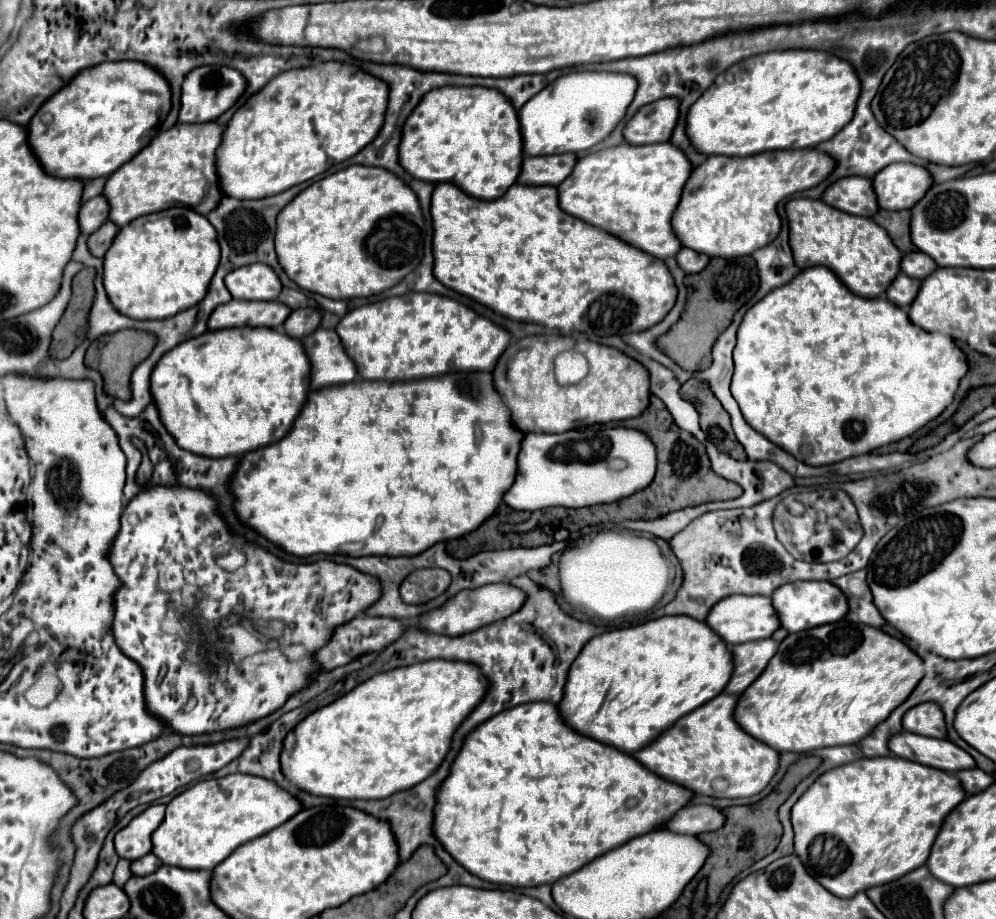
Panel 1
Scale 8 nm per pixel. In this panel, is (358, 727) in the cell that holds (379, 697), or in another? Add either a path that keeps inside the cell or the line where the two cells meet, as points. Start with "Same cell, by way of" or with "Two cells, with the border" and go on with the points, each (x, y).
Same cell, by way of (359, 708)

